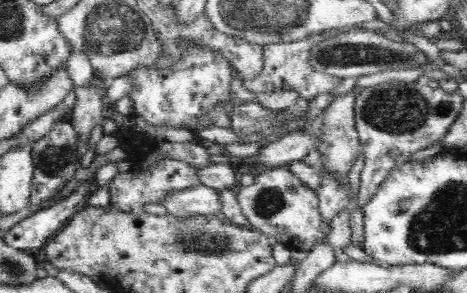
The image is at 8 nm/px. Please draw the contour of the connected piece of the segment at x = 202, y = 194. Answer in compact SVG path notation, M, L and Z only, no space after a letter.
M201 185L181 194L173 194L163 202L167 213L179 218L214 217L223 214L223 197L221 192Z

